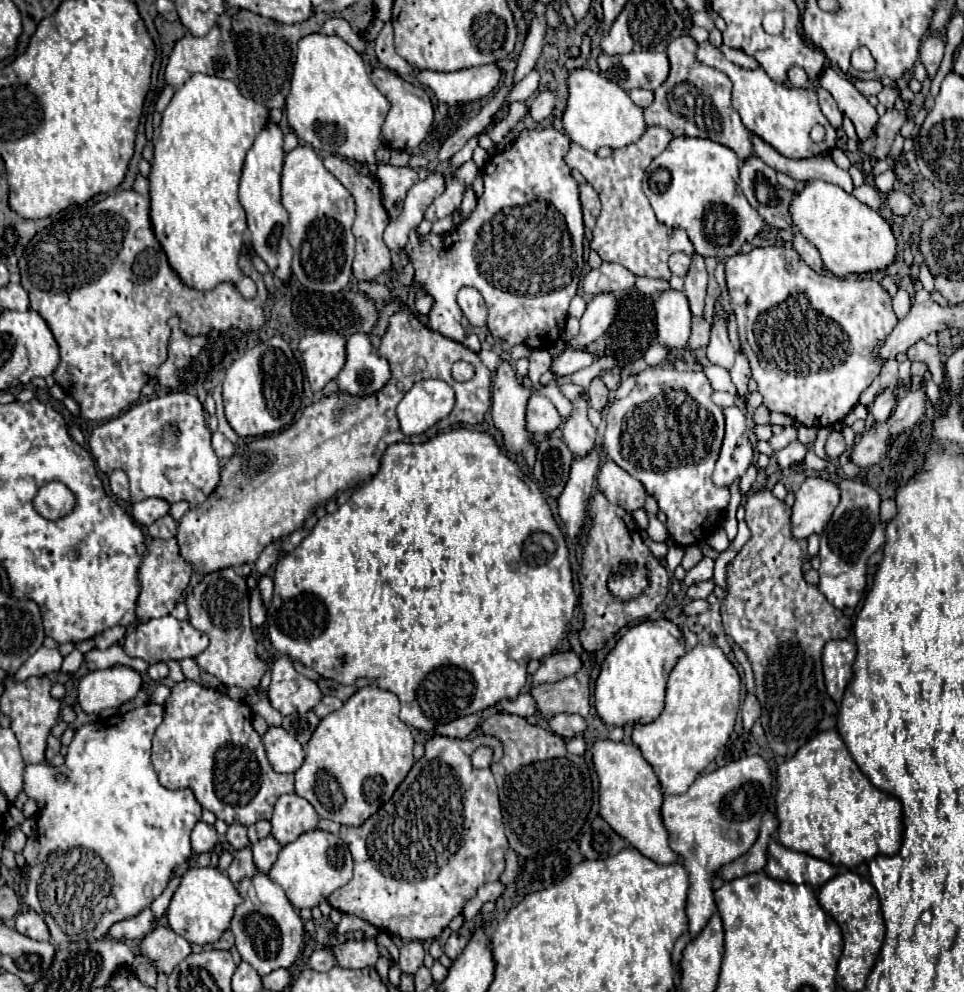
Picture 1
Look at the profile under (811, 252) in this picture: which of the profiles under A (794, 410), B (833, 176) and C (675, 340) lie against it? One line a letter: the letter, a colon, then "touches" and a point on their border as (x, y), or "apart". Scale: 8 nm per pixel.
A: touches (809, 266)
B: apart
C: apart

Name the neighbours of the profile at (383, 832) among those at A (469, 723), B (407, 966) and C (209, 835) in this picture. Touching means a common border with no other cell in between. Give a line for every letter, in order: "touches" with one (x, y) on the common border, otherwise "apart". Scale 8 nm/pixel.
A: touches (452, 736)
B: touches (416, 940)
C: apart

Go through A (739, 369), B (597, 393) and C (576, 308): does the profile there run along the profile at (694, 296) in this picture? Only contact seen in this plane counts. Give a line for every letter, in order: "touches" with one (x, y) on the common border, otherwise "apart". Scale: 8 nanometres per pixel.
A: apart
B: apart
C: apart

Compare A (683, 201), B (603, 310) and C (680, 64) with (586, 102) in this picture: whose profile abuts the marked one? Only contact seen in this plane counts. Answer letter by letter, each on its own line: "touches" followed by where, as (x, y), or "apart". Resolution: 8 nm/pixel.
A: apart
B: apart
C: touches (643, 118)

